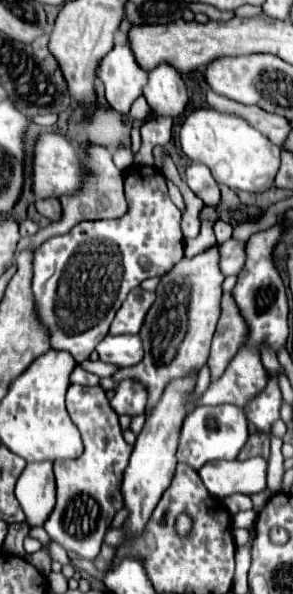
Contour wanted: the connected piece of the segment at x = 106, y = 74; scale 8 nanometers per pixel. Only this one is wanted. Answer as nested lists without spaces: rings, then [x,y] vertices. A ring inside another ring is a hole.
[[[128,42],[114,44],[114,48],[98,62],[96,76],[106,86],[108,104],[120,114],[128,114],[130,104],[142,94],[148,78],[138,66]]]

